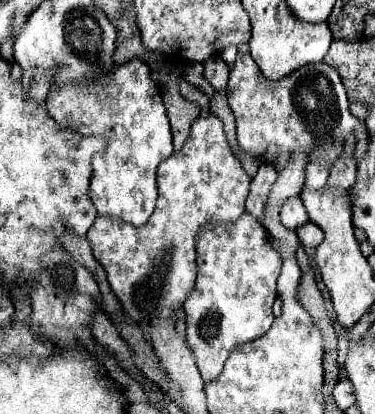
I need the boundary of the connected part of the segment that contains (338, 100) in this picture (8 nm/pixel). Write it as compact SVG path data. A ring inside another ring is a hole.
M239 54L235 64L229 70L229 82L227 82L227 96L229 96L229 106L235 114L237 122L237 140L239 146L249 152L251 156L271 162L273 166L281 168L293 152L307 152L309 156L315 158L339 158L343 148L347 144L355 142L355 132L359 128L359 120L351 116L349 112L349 102L345 88L341 84L339 74L327 66L325 62L319 64L307 64L301 66L299 70L291 72L289 76L277 80L277 88L269 80L261 76L259 66L251 58L251 54Z

